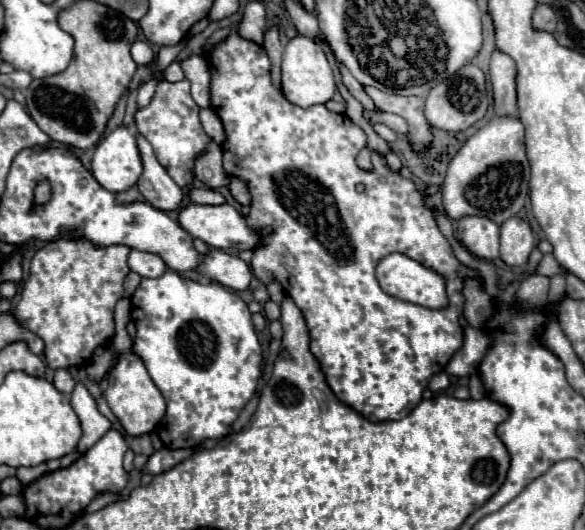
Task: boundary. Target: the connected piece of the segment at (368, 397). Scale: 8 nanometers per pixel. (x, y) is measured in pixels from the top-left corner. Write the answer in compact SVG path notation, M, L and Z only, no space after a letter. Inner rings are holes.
M230 28L228 36L210 52L208 56L208 66L210 66L210 74L212 74L212 108L214 112L222 118L224 128L226 128L226 142L224 142L224 168L228 174L234 174L238 178L242 178L252 194L252 204L250 204L250 214L248 220L254 228L262 228L262 226L272 226L274 232L264 236L264 246L258 246L254 250L254 258L252 258L252 270L258 276L258 280L262 280L264 284L272 282L274 278L284 286L286 294L292 298L296 306L302 310L308 330L310 330L310 340L312 340L312 352L314 356L320 360L322 370L326 374L326 382L330 384L330 388L334 390L334 394L348 406L352 406L356 412L360 412L362 416L366 416L372 422L384 422L384 420L402 420L420 400L422 400L422 392L426 390L432 374L444 370L444 366L448 364L450 356L462 346L462 326L458 322L458 316L462 314L462 306L464 306L464 296L462 296L462 278L464 276L478 276L478 272L466 268L464 264L458 262L458 258L452 252L452 246L448 244L448 240L444 238L444 234L440 232L432 212L426 208L422 194L416 190L414 182L408 178L402 178L400 174L388 170L388 166L384 164L384 156L380 156L378 152L372 152L372 162L374 162L374 170L372 172L364 172L356 166L356 156L358 152L366 146L366 134L344 114L336 114L330 112L326 106L310 106L310 108L298 108L294 104L290 104L280 90L276 90L270 82L270 60L266 50L256 44L250 42L246 38L242 38L238 34L238 28ZM392 252L406 252L410 254L414 260L426 264L428 268L434 268L436 272L442 272L442 276L446 276L448 280L448 298L450 298L450 306L442 308L442 310L430 310L418 304L410 304L404 300L398 300L390 294L386 294L378 280L376 280L376 264L378 260L382 260L384 256L392 254Z

